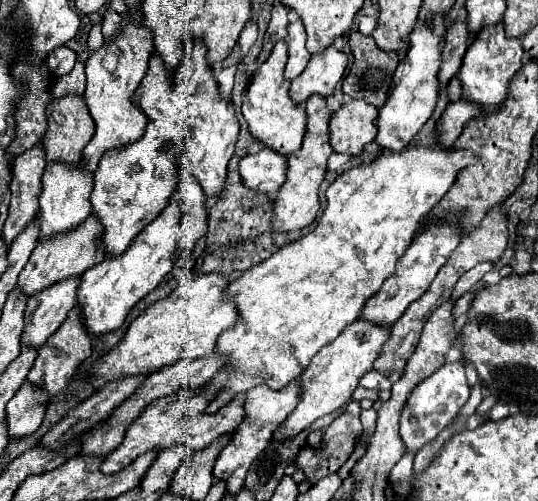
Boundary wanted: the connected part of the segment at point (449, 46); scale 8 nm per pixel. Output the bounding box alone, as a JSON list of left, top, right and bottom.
[438,22,468,90]

